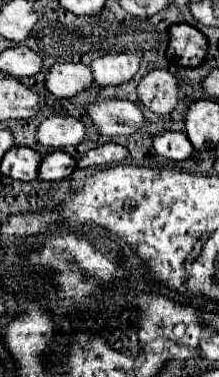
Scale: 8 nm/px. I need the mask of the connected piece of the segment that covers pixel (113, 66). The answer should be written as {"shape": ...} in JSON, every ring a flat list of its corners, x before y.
{"shape":[[110,54,90,64,98,86,120,86,136,76,140,58,134,54]]}

